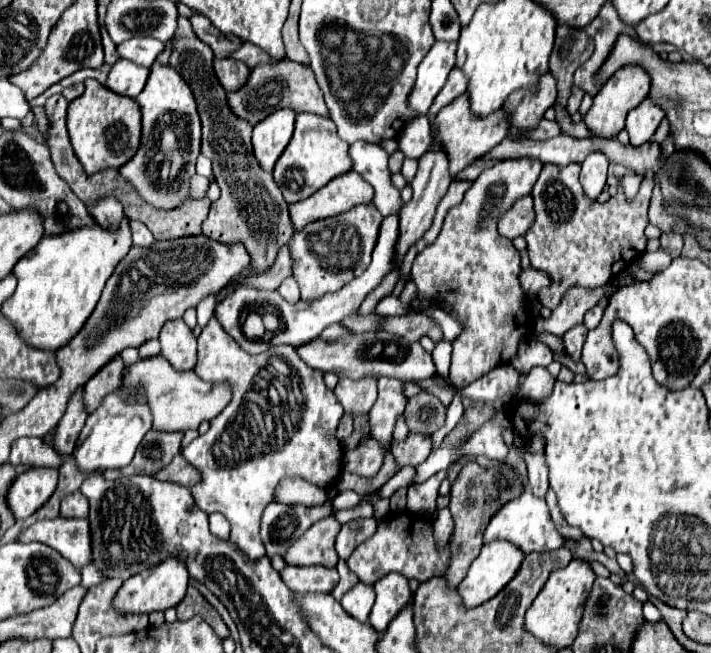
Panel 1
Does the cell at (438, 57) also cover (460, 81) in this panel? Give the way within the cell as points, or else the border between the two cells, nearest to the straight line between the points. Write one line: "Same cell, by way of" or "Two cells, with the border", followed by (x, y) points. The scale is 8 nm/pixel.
Two cells, with the border (427, 115), (436, 96), (446, 85), (447, 77), (455, 67)

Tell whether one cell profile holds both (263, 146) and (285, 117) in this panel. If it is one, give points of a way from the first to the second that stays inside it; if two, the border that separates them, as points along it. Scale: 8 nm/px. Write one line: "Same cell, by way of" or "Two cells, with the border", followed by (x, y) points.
Same cell, by way of (269, 130)

